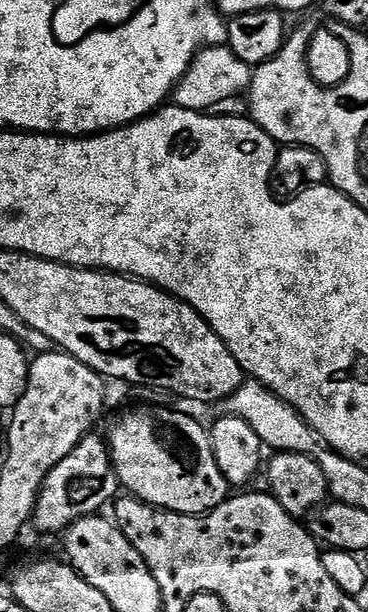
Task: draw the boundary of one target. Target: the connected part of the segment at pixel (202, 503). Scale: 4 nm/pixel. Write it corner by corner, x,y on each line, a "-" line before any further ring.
137,406
134,412
122,411
113,429
107,435
109,458
117,472
117,483
128,495
153,508
163,508
166,512
182,512
185,516
203,516
213,508
218,508
230,495
231,486
223,478
215,462
213,447
209,441
206,425
201,425
193,416
185,412
172,412
169,406

